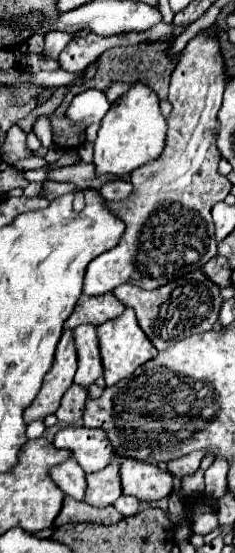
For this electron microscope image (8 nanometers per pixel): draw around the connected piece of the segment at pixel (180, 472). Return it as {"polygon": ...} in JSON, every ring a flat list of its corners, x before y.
{"polygon":[[204,449,192,451,190,455,184,455,184,457,180,457,180,459,170,461,170,463,168,463,168,469,170,469,170,473,172,473,174,477,180,479,180,477,184,477,184,475,194,473,194,471,200,467,200,461,204,459,204,455,206,455]]}

